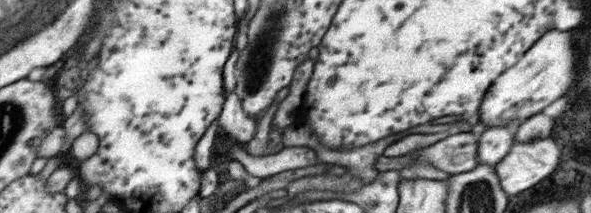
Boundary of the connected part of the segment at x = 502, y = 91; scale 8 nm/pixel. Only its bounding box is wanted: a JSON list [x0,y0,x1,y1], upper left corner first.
[478,31,574,127]

